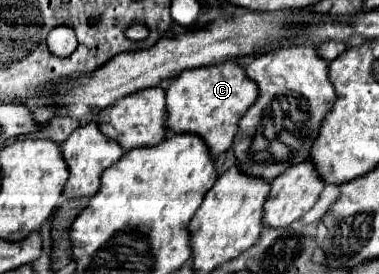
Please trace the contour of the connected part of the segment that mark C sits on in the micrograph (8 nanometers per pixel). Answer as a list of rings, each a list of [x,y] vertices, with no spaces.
[[[233,61],[205,65],[205,67],[197,67],[197,69],[185,69],[171,81],[169,89],[165,91],[165,97],[167,97],[167,105],[165,105],[167,107],[167,125],[165,127],[167,127],[167,131],[173,131],[173,133],[199,135],[205,141],[211,155],[227,153],[235,139],[237,121],[243,117],[243,111],[247,111],[247,107],[251,107],[251,103],[255,103],[255,95],[259,95],[255,83],[251,83],[251,79],[247,79],[247,75],[243,75],[243,67]]]

